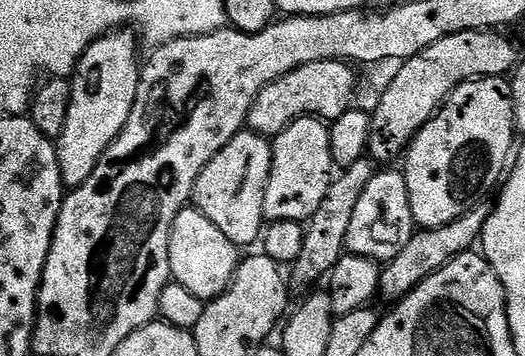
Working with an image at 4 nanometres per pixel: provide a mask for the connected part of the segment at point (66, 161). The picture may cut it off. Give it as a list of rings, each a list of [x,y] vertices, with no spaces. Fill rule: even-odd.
[[[112,31],[94,41],[70,78],[69,119],[65,119],[65,131],[61,131],[55,147],[61,179],[68,190],[80,189],[93,175],[101,155],[122,135],[135,106],[141,72],[140,42],[134,32],[127,32],[131,31]]]

